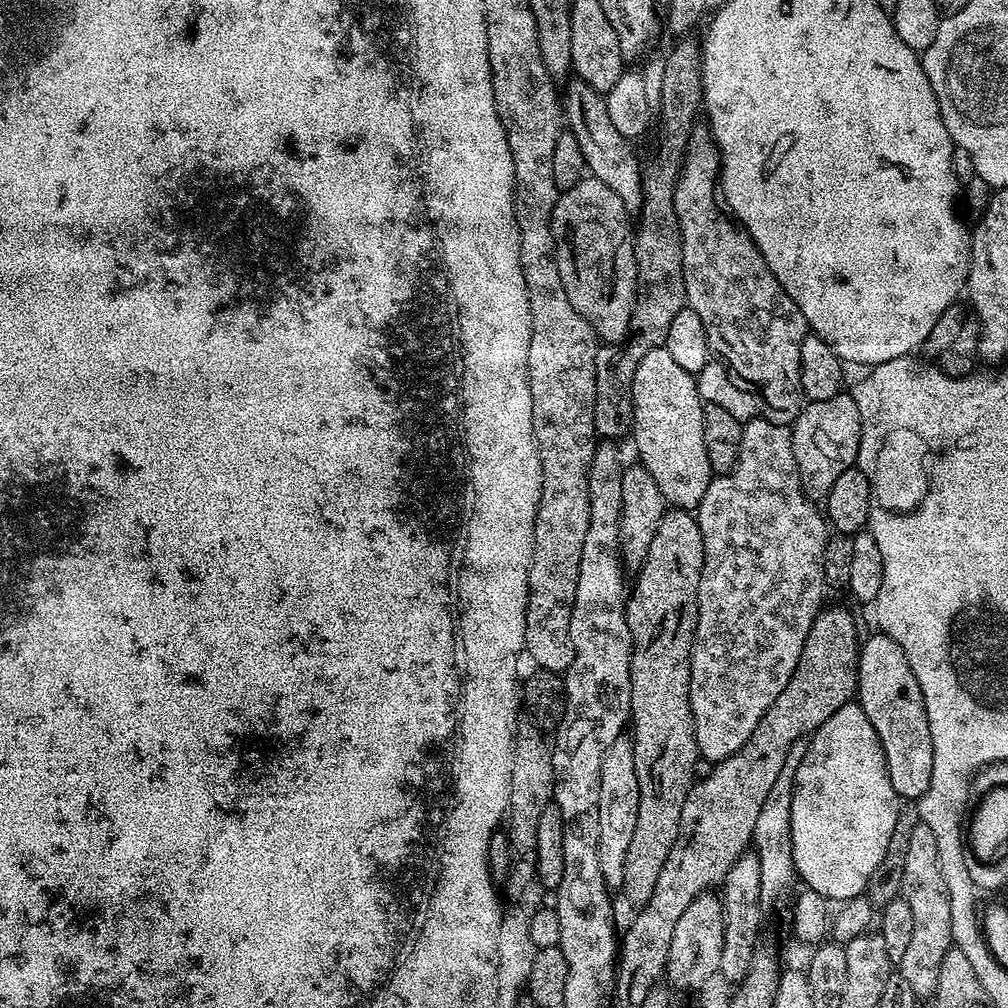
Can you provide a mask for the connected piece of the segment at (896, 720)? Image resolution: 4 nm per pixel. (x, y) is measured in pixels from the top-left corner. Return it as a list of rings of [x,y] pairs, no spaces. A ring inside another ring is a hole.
[[[875,634],[860,645],[860,667],[856,669],[856,686],[860,709],[870,718],[870,726],[878,734],[882,742],[882,750],[886,758],[886,766],[890,774],[890,786],[894,786],[897,797],[908,802],[919,801],[930,786],[930,774],[934,770],[934,742],[930,738],[930,722],[926,718],[926,706],[922,698],[922,690],[918,686],[918,678],[914,678],[914,670],[910,670],[910,662],[906,662],[906,654],[902,654],[902,646],[894,642],[894,638],[883,634]]]

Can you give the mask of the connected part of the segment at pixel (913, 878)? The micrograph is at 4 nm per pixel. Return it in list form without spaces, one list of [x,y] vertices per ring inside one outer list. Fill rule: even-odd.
[[[923,822],[914,826],[914,831],[910,833],[910,842],[906,849],[906,870],[902,874],[900,896],[906,902],[906,906],[910,906],[910,911],[914,913],[914,930],[906,955],[902,957],[902,962],[898,966],[898,974],[906,978],[906,982],[910,982],[910,990],[914,990],[917,998],[931,997],[938,986],[942,958],[946,958],[948,951],[954,947],[954,941],[952,939],[950,894],[946,890],[946,878],[942,874],[942,866],[938,858],[938,841],[934,839],[934,830],[930,830],[930,826],[926,826]]]

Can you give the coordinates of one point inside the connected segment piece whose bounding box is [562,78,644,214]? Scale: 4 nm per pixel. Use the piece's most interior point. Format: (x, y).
(608, 156)

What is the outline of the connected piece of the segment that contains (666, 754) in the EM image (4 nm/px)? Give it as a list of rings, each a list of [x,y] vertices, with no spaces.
[[[668,510],[664,521],[650,542],[646,562],[635,573],[636,585],[631,585],[624,613],[628,629],[632,635],[632,661],[630,662],[630,739],[634,754],[634,772],[638,774],[638,816],[630,850],[626,853],[625,880],[622,894],[639,910],[650,902],[658,874],[666,862],[674,842],[678,838],[678,826],[682,822],[682,806],[692,785],[698,779],[696,760],[701,759],[700,748],[696,744],[694,714],[690,706],[690,662],[692,643],[696,637],[698,622],[698,582],[702,578],[704,565],[704,543],[702,530],[695,515],[688,510]]]

